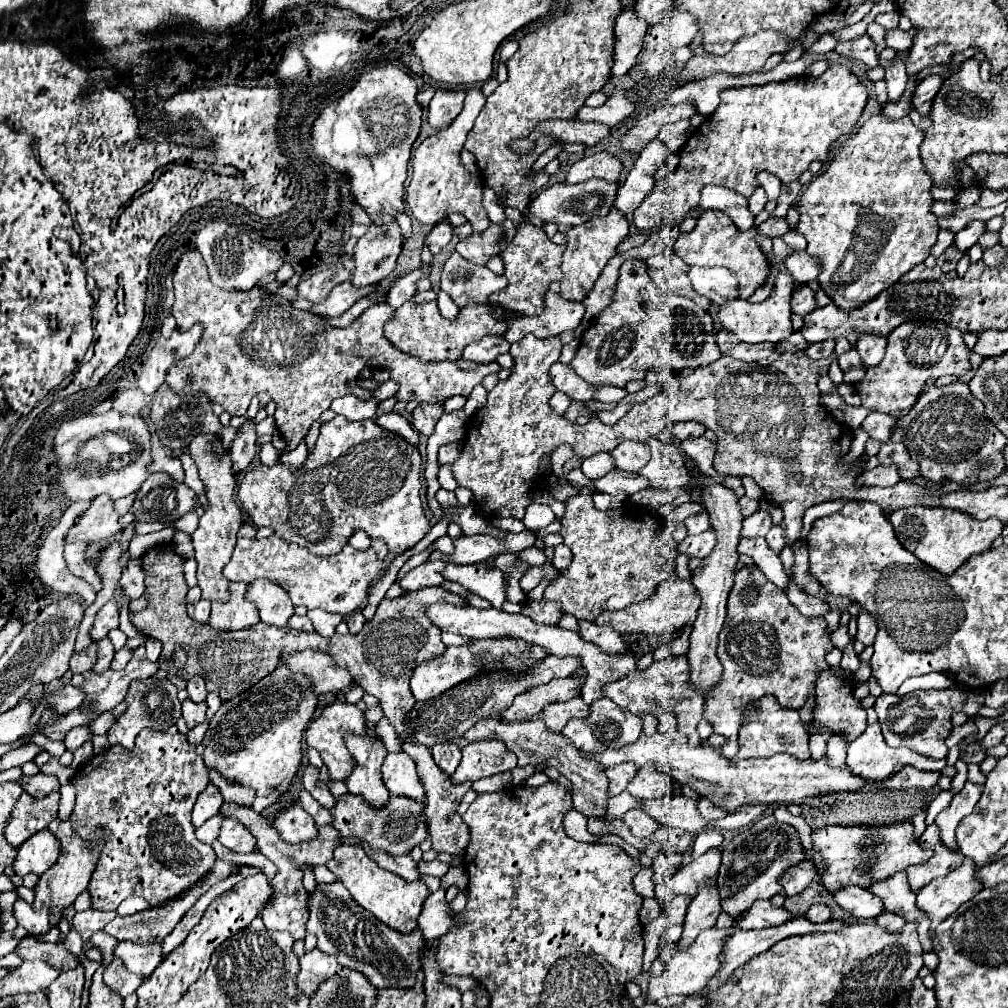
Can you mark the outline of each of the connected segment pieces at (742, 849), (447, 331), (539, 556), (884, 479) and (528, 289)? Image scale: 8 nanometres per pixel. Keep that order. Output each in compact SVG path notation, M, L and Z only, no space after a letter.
M773 816L759 818L749 828L741 830L723 848L723 866L719 870L719 882L717 882L723 910L731 918L737 918L743 910L751 906L751 902L759 898L769 900L773 894L781 892L781 884L777 882L781 874L803 860L805 860L805 848L801 846L799 834L791 824L779 824Z
M413 298L407 300L403 306L399 306L395 310L393 318L389 322L385 322L385 326L383 326L383 334L393 346L397 346L405 354L417 356L423 362L455 360L463 354L463 348L467 344L477 342L477 338L483 338L487 334L503 334L503 330L507 330L505 320L495 322L485 306L477 306L477 304L463 306L455 320L447 320L439 314L435 300L415 304Z
M531 546L531 548L525 548L525 550L517 552L517 560L533 564L533 566L541 566L545 562L545 554L541 550L537 550L535 546Z
M877 466L873 470L865 470L857 476L857 486L895 486L899 482L897 466Z
M503 207L506 217L517 222L519 232L513 238L513 242L501 252L503 264L505 264L505 278L507 286L495 294L489 296L489 304L499 304L507 312L521 312L521 314L541 314L543 312L543 294L547 292L549 282L559 280L563 274L559 270L561 254L565 250L563 244L551 242L547 234L531 224L525 224L522 214L514 208Z

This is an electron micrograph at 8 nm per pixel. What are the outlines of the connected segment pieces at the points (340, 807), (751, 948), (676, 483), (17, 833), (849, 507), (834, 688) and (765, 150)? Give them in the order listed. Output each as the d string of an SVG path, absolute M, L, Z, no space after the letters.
M343 794L335 800L335 806L329 810L333 816L333 828L337 828L345 838L357 838L369 844L373 850L383 850L389 856L409 854L429 836L429 828L423 816L423 802L413 798L403 798L403 794L391 794L389 802L381 808L375 808L361 798L361 794Z
M799 916L799 918L791 918L791 920L787 920L787 922L783 922L783 924L779 924L779 926L769 926L769 928L763 928L763 930L735 930L735 934L727 940L727 954L723 954L723 970L719 970L719 974L715 974L715 978L707 984L707 988L709 990L717 990L723 982L725 982L725 978L729 976L729 974L733 974L739 966L743 966L747 960L751 960L753 956L757 956L757 954L761 954L761 952L765 952L765 950L769 950L773 944L777 944L779 940L785 940L785 938L791 938L791 936L803 936L803 934L813 934L813 932L839 932L839 930L843 930L847 924L843 922L843 920L827 920L827 922L819 922L819 924L815 924L815 922L807 922L807 918L805 916Z
M655 436L645 444L651 448L651 460L639 470L639 476L647 478L653 486L665 486L667 490L689 484L689 472L679 448L663 444Z
M23 792L15 810L11 812L11 820L7 822L5 836L15 848L21 846L27 838L47 828L51 820L57 818L59 794L49 794L47 798L31 798L31 794Z
M851 500L839 512L819 518L807 536L807 546L811 574L825 586L825 590L833 596L851 598L873 618L879 618L879 610L875 610L875 582L879 582L879 574L883 574L887 566L911 566L911 570L919 570L919 574L939 578L937 570L923 564L899 544L881 506L869 500Z
M827 670L819 676L815 694L815 720L809 734L825 726L845 734L853 742L867 728L867 714L853 698L853 684L849 680L839 680Z
M839 62L837 64L831 64L817 78L813 78L813 76L799 76L799 78L791 78L791 80L785 80L785 82L769 82L769 84L763 84L763 86L741 86L741 88L725 88L725 90L721 90L721 104L719 104L719 108L695 130L695 134L691 136L691 140L683 146L683 150L679 152L679 156L681 156L679 166L671 172L671 176L667 176L665 180L657 182L657 184L663 184L663 190L671 190L671 220L681 222L689 210L699 208L699 190L705 184L721 184L721 186L727 186L727 188L743 194L745 198L749 198L753 194L755 186L757 186L757 180L755 180L757 168L759 170L767 170L767 172L775 172L775 176L781 182L793 182L793 180L797 180L809 168L809 164L813 160L825 162L829 158L829 150L831 150L831 144L833 142L837 142L841 136L851 134L855 130L855 124L857 124L859 116L861 116L861 110L865 108L865 102L867 102L867 88L863 86L863 82L849 68L845 68L845 64L839 64Z

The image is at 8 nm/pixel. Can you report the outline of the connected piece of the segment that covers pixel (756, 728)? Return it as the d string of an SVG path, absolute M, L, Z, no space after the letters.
M771 696L759 700L761 714L755 718L747 718L739 730L739 752L735 758L769 758L777 754L779 750L795 750L795 758L807 760L811 756L809 752L809 734L805 732L805 726L799 718L799 712L785 710L779 706L779 702Z

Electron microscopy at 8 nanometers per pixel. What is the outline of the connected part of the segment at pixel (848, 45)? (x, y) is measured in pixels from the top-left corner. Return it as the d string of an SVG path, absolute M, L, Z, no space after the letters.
M867 34L859 36L859 38L855 38L855 40L837 44L835 52L837 52L839 56L843 56L843 58L855 58L855 60L867 64L869 68L879 66L879 56L877 56L877 52L875 52L875 44L873 44L873 40L871 40Z

